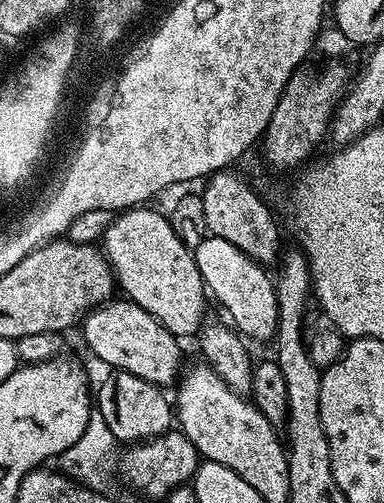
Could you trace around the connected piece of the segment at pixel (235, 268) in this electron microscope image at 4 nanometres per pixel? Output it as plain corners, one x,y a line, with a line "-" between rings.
203,235
198,245
193,245
194,261
202,275
202,283
209,295
222,303
229,323
242,333
247,341
275,339
278,331
278,289
265,267
257,264
244,250
224,242
224,238

